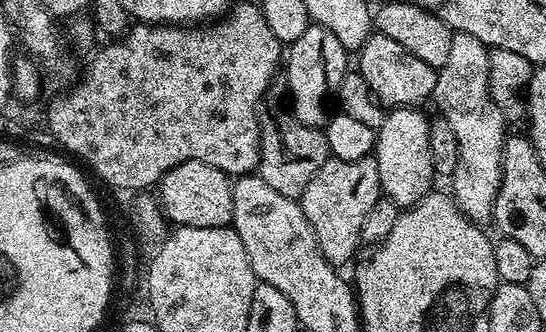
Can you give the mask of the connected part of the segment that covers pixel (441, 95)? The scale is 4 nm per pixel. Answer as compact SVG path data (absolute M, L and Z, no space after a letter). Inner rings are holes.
M453 32L451 51L447 62L437 73L432 103L437 103L440 115L451 122L455 138L459 138L459 162L451 177L451 195L459 210L469 219L485 222L493 215L493 203L501 185L501 163L503 146L507 139L505 115L495 106L489 89L489 53L479 38L471 34Z

